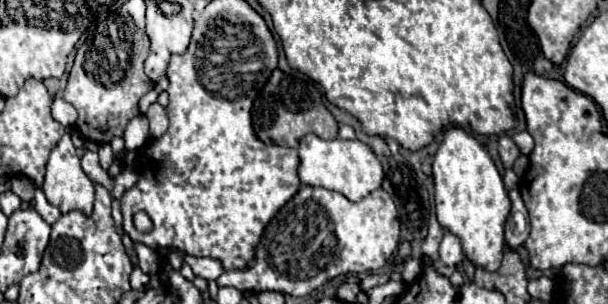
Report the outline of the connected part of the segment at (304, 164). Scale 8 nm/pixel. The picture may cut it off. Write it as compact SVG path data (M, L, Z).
M305 135L299 141L297 147L299 153L299 167L297 177L301 185L313 185L313 187L325 187L331 191L337 191L345 195L349 201L361 201L365 195L381 187L383 181L383 169L379 159L373 155L373 151L361 143L361 141L345 141L345 139L319 139L317 135Z

